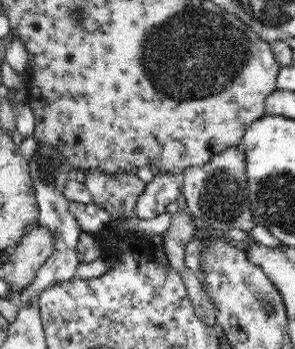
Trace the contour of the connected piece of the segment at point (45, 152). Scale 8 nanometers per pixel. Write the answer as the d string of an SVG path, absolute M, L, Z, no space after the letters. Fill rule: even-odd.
M39 144L28 164L39 212L37 217L38 225L49 228L54 234L54 251L51 257L46 260L46 263L37 271L35 279L30 281L31 285L19 293L17 297L19 305L35 302L54 283L76 278L77 267L80 263L76 247L79 237L83 233L77 220L69 211L70 201L63 194L67 180L72 178L69 173L71 166L65 162L65 156L59 150L55 150L55 148L47 146L47 144Z

